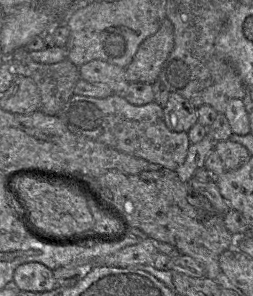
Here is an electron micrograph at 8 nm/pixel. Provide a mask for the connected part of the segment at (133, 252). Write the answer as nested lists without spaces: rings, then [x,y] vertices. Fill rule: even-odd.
[[[146,238],[136,245],[119,250],[115,254],[98,257],[95,264],[119,268],[152,265],[158,253],[156,243],[150,238]]]

